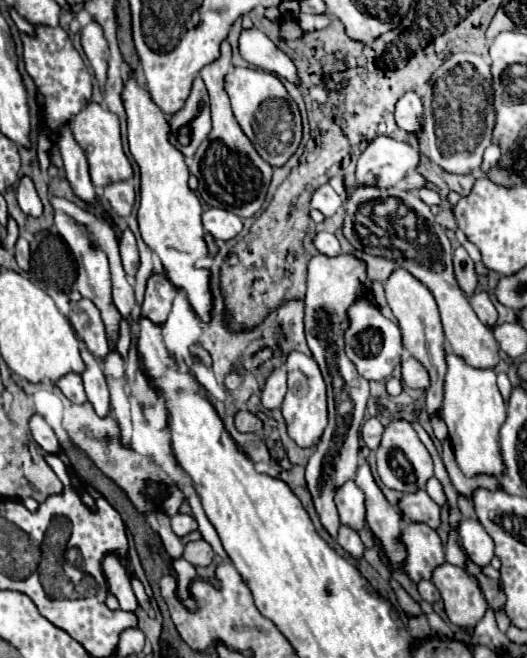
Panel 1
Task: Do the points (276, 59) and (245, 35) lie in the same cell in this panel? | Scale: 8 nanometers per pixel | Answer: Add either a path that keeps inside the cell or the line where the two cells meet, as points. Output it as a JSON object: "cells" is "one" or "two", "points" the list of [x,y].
{"cells":"one","points":[[258,53]]}

